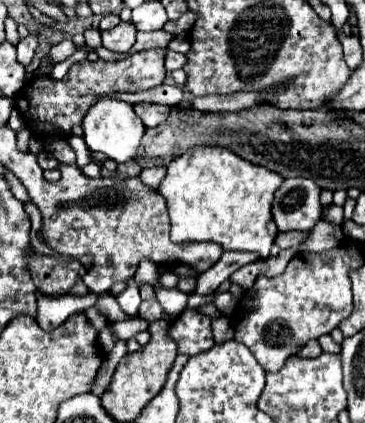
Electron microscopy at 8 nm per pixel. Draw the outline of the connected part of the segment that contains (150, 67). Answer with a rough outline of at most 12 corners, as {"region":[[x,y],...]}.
{"region":[[167,49],[79,61],[17,95],[29,125],[71,133],[89,105],[159,87]]}

